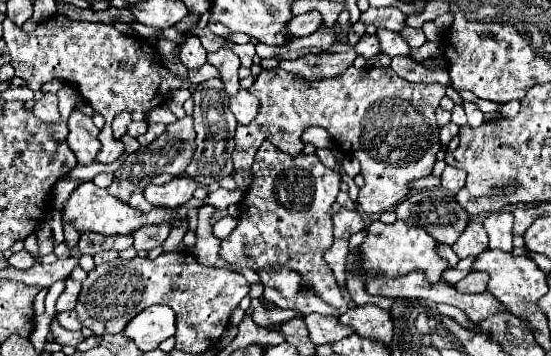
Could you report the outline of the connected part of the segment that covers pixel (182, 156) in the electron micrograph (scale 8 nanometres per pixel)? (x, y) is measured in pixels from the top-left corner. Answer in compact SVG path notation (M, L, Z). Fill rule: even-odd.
M184 117L184 119L168 125L168 129L154 143L150 143L146 147L140 147L136 153L128 155L126 161L122 163L122 167L114 173L114 183L108 187L108 191L110 191L110 195L114 195L114 197L118 197L122 201L128 201L134 187L146 189L150 179L160 175L160 173L170 173L174 177L184 175L184 169L186 169L188 161L192 159L194 151L196 151L194 121L192 121L192 117Z

